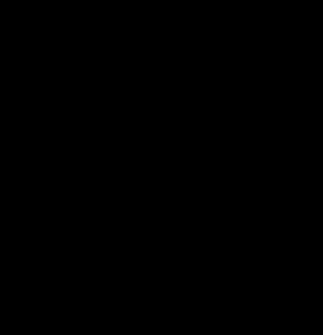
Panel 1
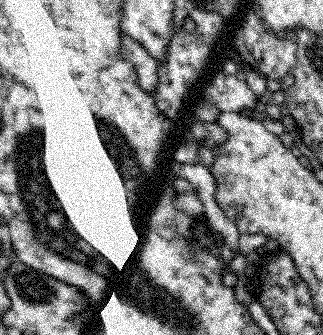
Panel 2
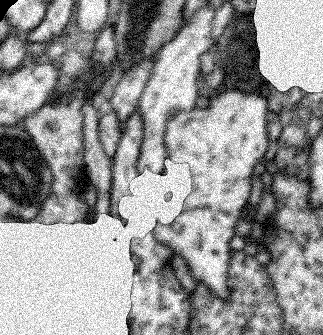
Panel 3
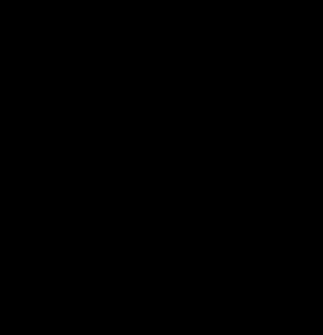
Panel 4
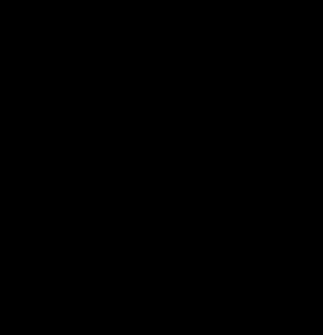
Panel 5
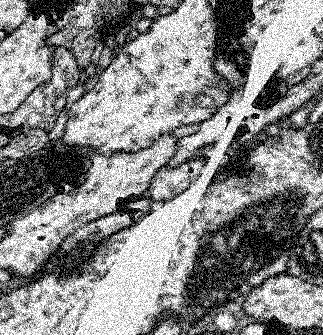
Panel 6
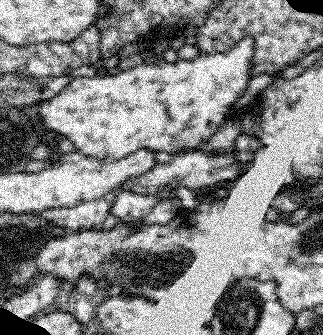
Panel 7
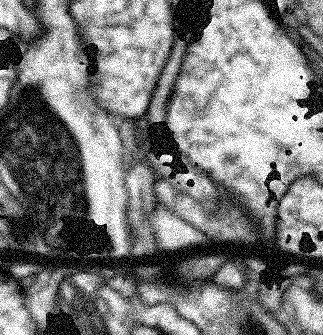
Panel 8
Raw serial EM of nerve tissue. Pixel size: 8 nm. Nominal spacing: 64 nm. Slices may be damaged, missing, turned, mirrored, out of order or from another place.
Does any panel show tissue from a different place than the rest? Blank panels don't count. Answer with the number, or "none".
8

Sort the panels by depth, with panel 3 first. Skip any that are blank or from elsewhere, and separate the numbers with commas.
3, 7, 6, 2

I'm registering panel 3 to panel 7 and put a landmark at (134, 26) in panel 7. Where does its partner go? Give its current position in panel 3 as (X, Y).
(288, 210)

